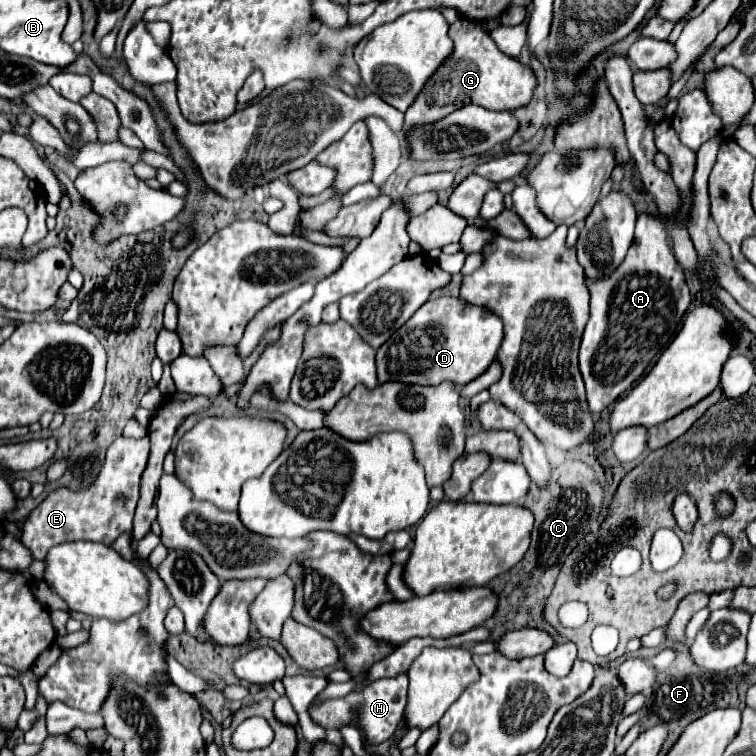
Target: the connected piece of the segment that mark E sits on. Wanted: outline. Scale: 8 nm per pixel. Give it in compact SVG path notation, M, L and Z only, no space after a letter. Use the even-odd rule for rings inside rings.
M117 438L113 440L113 444L107 448L105 454L105 462L99 470L99 478L95 478L95 482L83 490L53 490L47 494L47 498L35 508L31 510L31 514L25 518L23 522L23 544L33 552L35 560L43 560L47 556L47 550L51 550L51 546L59 546L63 542L75 542L75 540L91 540L91 542L101 542L111 546L115 542L115 538L121 532L131 532L133 528L133 512L139 500L139 490L141 490L141 476L143 470L147 468L147 458L149 458L151 446L149 446L149 438L141 438L141 440L133 440L133 438ZM117 496L123 496L123 500L117 500Z

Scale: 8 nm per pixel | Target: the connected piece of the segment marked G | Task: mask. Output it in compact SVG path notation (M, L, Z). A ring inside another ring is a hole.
M461 18L455 24L451 24L449 36L455 42L455 50L443 62L443 66L433 74L433 78L425 84L423 92L405 112L405 128L403 128L405 132L409 132L413 126L423 126L443 120L447 118L447 114L453 114L455 110L467 104L477 104L487 110L499 112L499 110L517 110L521 106L527 106L527 102L531 102L533 98L537 86L533 70L523 62L503 54L481 24Z

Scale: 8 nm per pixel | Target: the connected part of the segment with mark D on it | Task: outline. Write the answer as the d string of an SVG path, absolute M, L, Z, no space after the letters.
M441 296L423 304L379 350L377 350L377 376L379 382L409 382L409 384L439 384L439 382L455 382L467 384L481 376L489 364L495 360L497 350L503 342L503 322L495 314L487 314L481 306L471 306L461 298Z

